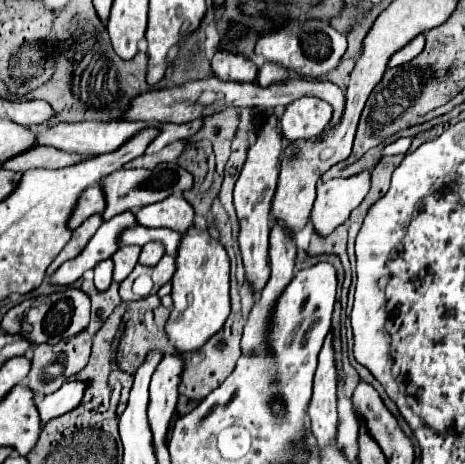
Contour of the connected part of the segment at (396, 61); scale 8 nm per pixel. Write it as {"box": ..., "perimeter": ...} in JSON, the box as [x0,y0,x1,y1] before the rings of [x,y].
{"box":[388,34,424,66],"perimeter":[[[418,34],[412,42],[408,42],[402,50],[398,50],[398,52],[390,58],[388,66],[402,66],[402,64],[410,62],[412,58],[416,58],[416,56],[422,52],[422,48],[424,48],[424,34]]]}

